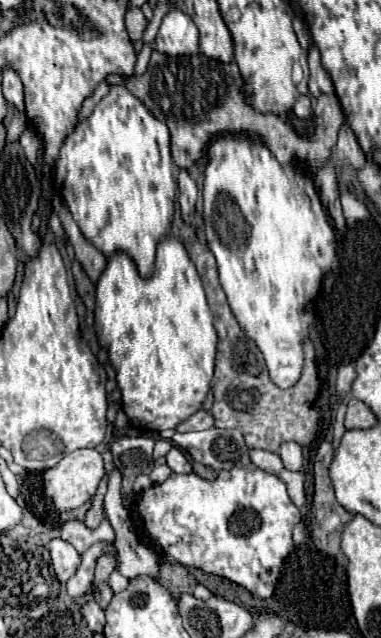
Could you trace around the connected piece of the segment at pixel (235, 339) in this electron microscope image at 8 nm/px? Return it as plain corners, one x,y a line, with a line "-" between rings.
194,236
190,240
190,258
196,264
208,304
214,314
214,326
218,332
218,352
216,352
216,372
212,380
212,392
214,392
214,426
216,428
238,428
242,436
246,438
248,448
258,450
270,450
278,452
284,442
298,442
300,446
306,446
314,440
318,432
318,412
314,410
314,400
318,394
318,370
314,364
314,346
308,338
302,340
304,348
304,370
300,380
288,388
280,390
276,384
272,384
268,376
268,368
264,366
264,358
258,352
256,344
240,330
226,294
218,282
218,270
216,260
208,248
208,244

